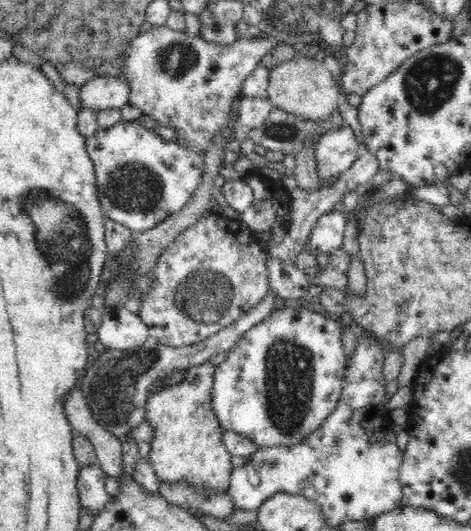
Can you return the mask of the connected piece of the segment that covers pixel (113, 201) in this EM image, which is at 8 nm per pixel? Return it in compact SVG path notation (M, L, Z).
M120 120L107 129L99 128L86 139L86 150L96 171L97 198L105 217L118 221L137 234L148 231L181 211L195 195L201 185L201 175L205 167L205 154L189 150L179 140L165 140L154 129L147 129L139 120Z

